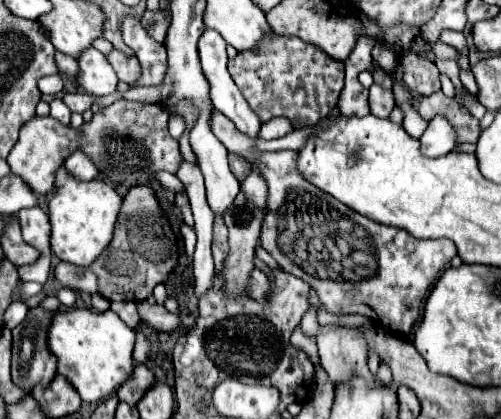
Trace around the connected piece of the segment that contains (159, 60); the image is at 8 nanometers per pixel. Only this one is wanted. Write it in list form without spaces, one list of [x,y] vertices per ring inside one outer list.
[[[126,17],[122,21],[122,37],[124,37],[124,43],[136,53],[136,57],[142,65],[142,79],[140,79],[138,87],[160,83],[160,79],[164,79],[164,71],[168,69],[164,45],[156,43],[144,31],[140,21],[136,21],[132,17]]]

